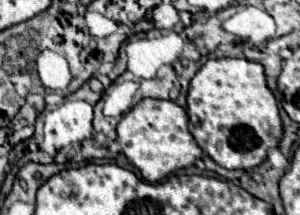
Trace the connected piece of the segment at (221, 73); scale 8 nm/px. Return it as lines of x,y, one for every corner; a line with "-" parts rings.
209,59
191,79
187,93
189,131
197,145
225,169
253,169
267,159
267,151
277,147
283,139
283,125
279,117
279,105
271,89
267,87
263,67
249,59

